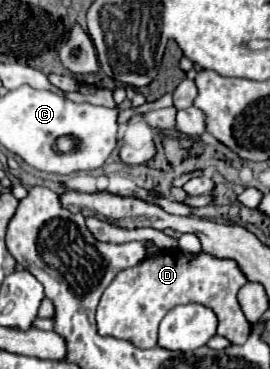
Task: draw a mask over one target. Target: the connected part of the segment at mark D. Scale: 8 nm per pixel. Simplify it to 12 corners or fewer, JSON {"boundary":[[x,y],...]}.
{"boundary":[[163,249],[105,289],[99,335],[155,347],[163,311],[199,303],[251,335],[233,259]]}

